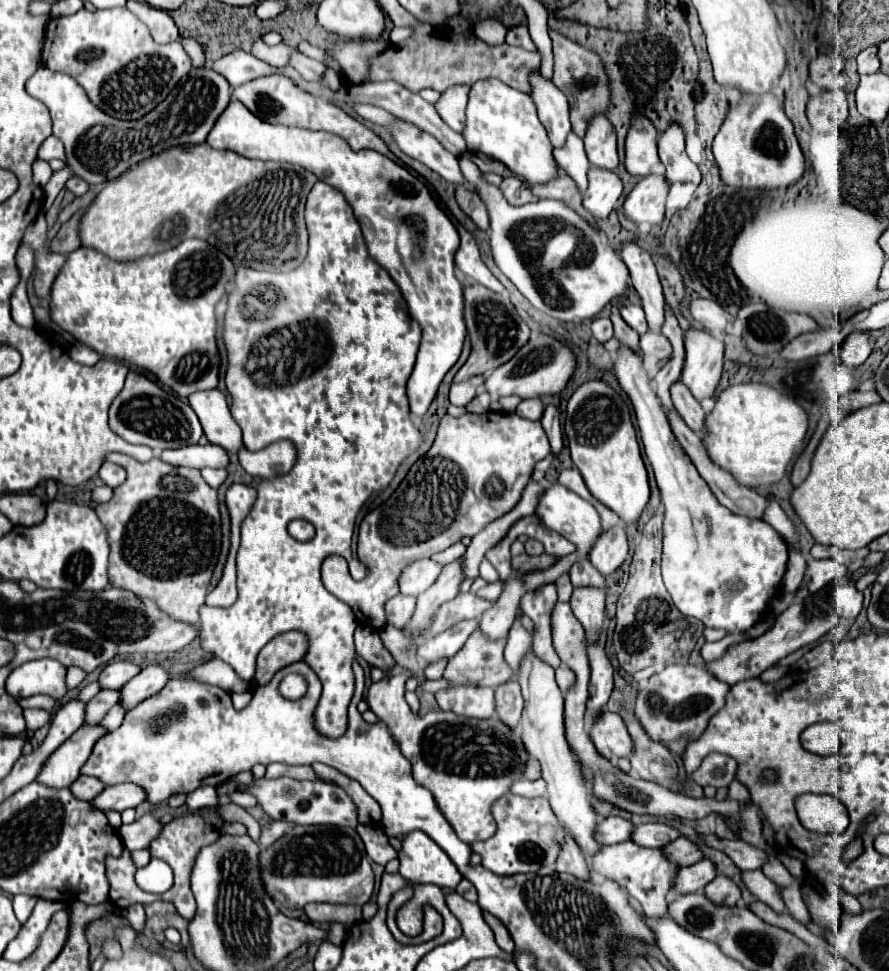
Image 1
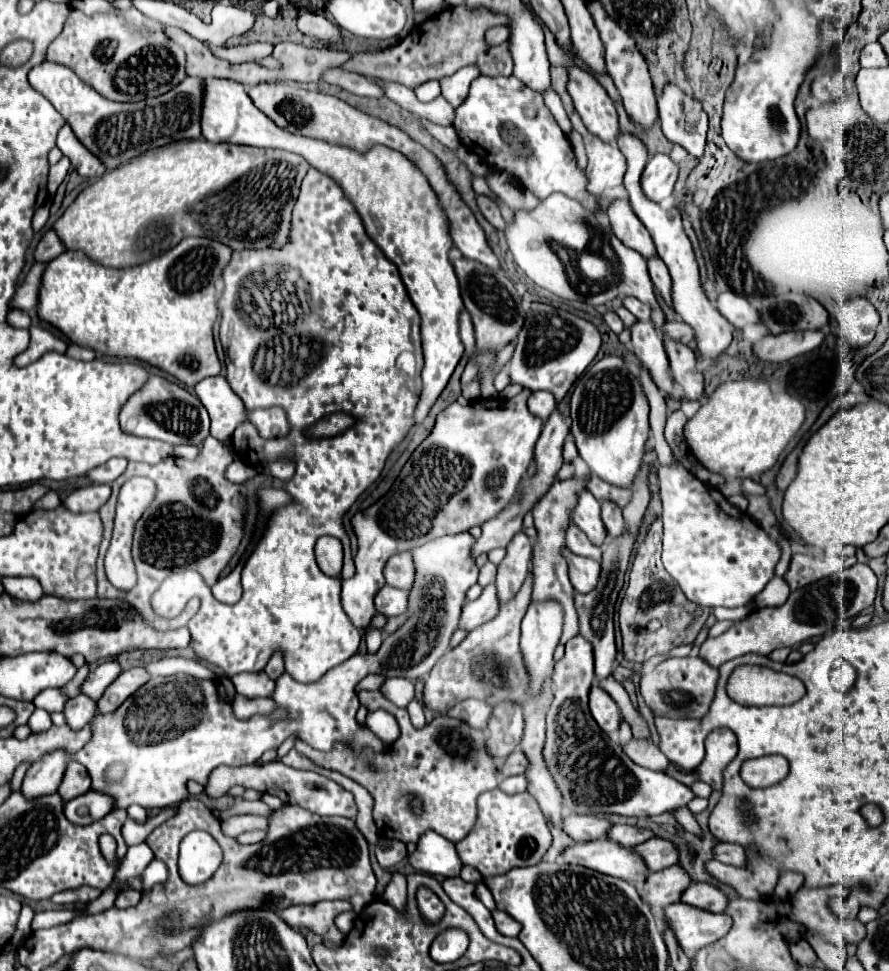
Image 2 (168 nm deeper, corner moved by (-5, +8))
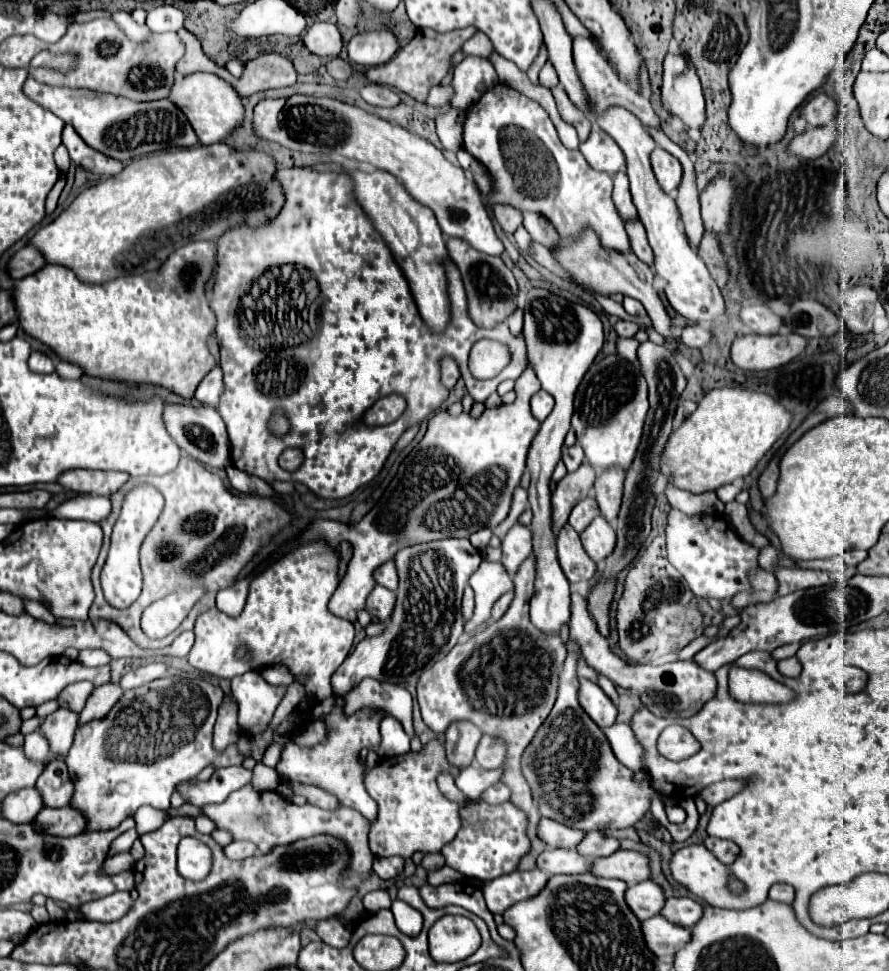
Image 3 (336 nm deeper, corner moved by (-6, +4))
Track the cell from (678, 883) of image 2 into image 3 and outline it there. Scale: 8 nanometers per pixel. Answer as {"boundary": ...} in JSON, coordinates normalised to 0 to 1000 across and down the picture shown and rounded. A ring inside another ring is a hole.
{"boundary":[[[723,906],[714,912],[708,912],[703,925],[705,925],[705,933],[710,933],[710,939],[714,939],[719,947],[728,947],[737,943],[748,931],[746,917],[732,906]]]}

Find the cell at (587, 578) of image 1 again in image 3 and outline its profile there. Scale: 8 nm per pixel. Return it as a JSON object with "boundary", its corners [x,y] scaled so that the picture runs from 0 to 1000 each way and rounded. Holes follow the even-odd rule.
{"boundary":[[[660,511],[660,513],[656,513],[654,517],[649,517],[649,521],[642,525],[640,540],[642,540],[649,548],[656,548],[656,546],[665,540],[665,533],[669,533],[669,529],[674,529],[672,517],[669,517],[667,511]]]}

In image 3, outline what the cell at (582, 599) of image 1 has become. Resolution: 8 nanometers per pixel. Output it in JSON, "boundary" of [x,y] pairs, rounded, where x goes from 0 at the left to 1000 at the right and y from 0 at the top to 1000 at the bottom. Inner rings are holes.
{"boundary":[[[640,538],[627,550],[627,573],[640,599],[656,599],[656,597],[660,599],[667,595],[669,579],[656,566],[651,550],[642,546]]]}

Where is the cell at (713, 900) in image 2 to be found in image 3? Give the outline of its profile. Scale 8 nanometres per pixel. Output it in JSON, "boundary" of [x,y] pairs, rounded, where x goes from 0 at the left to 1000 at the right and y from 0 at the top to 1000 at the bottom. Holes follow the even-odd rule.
{"boundary":[[[750,925],[746,937],[741,939],[741,943],[750,945],[753,950],[773,956],[777,956],[789,945],[789,941],[791,941],[789,931],[782,929],[780,925]]]}

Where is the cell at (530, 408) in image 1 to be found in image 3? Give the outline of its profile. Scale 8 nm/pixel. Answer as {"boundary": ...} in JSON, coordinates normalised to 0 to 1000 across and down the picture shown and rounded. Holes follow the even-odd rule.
{"boundary":[[[606,402],[597,410],[597,422],[600,422],[600,428],[606,435],[611,435],[620,426],[620,422],[622,422],[622,410],[620,410],[620,406],[615,406],[613,402]]]}

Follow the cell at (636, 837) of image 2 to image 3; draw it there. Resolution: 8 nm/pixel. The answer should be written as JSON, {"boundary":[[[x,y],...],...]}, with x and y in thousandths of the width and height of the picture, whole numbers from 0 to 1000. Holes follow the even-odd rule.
{"boundary":[[[660,857],[656,861],[656,867],[651,867],[647,875],[660,884],[676,884],[676,882],[685,882],[694,877],[696,867],[687,861],[681,861],[678,857]]]}

